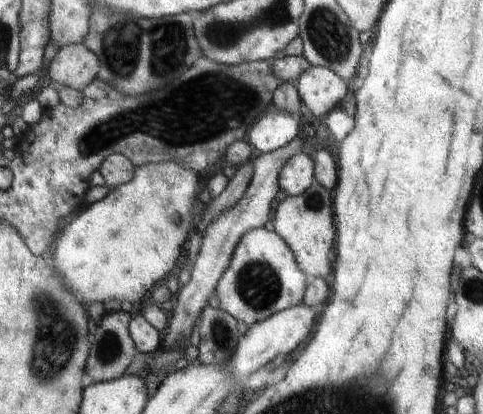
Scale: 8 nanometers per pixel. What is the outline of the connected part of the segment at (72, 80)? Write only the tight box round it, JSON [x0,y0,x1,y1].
[48,43,101,90]

